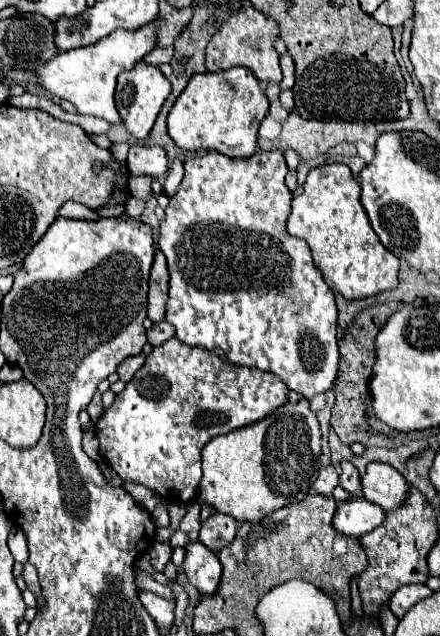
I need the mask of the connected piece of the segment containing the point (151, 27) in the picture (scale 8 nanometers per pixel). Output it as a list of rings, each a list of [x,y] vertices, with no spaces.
[[[154,20],[142,26],[140,30],[116,30],[92,46],[60,52],[52,62],[46,64],[36,62],[32,70],[38,74],[40,86],[56,94],[58,98],[70,100],[80,114],[96,116],[110,124],[122,124],[122,118],[114,104],[116,76],[122,70],[132,70],[136,62],[140,62],[146,54],[150,54],[156,46],[156,38],[158,38],[158,24]]]

